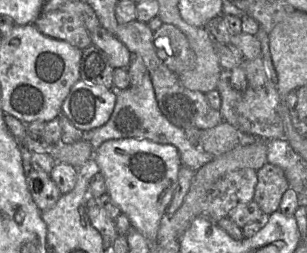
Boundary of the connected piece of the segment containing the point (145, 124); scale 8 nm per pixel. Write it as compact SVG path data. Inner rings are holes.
M146 72L143 76L142 82L138 86L129 86L126 89L118 89L113 85L113 91L116 94L116 103L113 109L113 112L109 118L109 120L102 126L89 130L87 132L83 132L83 136L81 139L89 141L92 146L92 158L93 152L105 141L112 139L123 139L123 138L135 138L135 139L147 139L155 143L159 144L171 144L175 146L179 152L182 165L189 167L193 171L199 170L205 164L211 162L215 156L211 153L206 152L203 148L202 150L196 149L187 139L186 134L183 129L172 124L161 112L154 88L152 85L151 78L149 74Z

